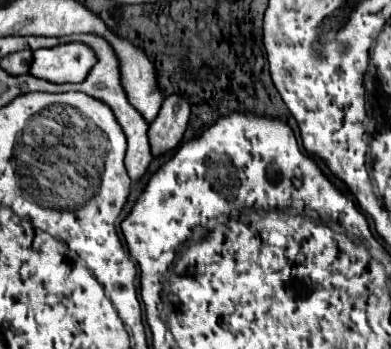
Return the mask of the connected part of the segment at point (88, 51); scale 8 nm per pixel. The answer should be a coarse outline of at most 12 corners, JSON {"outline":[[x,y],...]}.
{"outline":[[84,42],[34,52],[30,74],[84,82],[98,62]]}

